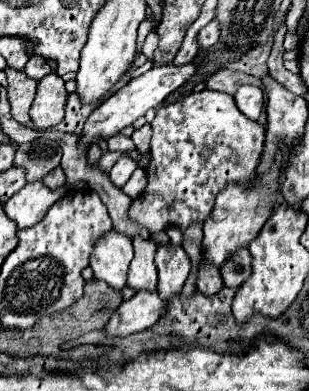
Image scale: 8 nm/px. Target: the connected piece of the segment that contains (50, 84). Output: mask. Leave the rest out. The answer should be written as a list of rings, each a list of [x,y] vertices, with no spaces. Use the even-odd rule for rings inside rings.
[[[55,73],[43,77],[37,85],[37,95],[31,105],[31,121],[35,129],[49,129],[61,123],[65,115],[65,103],[65,81]]]

